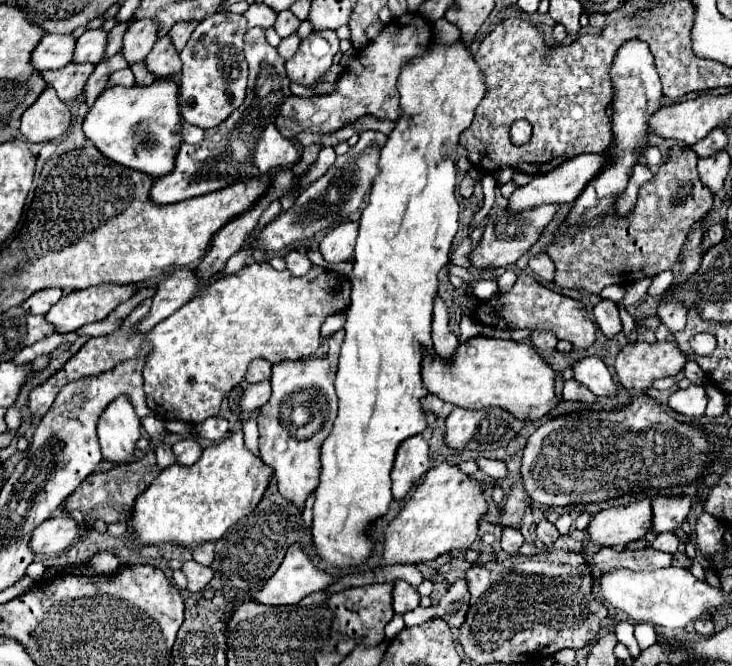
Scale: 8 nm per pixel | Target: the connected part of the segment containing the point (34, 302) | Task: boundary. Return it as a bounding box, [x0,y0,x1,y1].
[23,288,63,314]

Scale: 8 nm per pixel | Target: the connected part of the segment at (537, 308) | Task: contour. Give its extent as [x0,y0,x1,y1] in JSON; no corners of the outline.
[477,274,595,348]

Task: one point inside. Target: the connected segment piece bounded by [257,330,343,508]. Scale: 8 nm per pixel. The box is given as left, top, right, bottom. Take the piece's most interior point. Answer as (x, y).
(296, 462)

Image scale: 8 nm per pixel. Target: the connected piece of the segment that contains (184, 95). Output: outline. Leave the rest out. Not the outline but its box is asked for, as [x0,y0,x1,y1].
[179,10,247,130]

